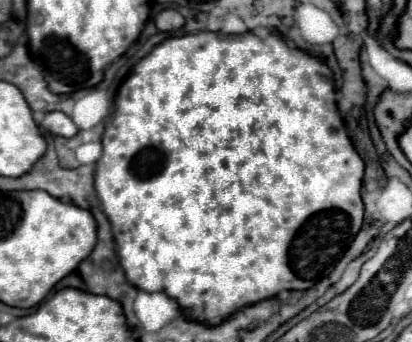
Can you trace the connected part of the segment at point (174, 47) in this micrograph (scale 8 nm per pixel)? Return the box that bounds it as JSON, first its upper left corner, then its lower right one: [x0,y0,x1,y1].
[94,31,364,325]

